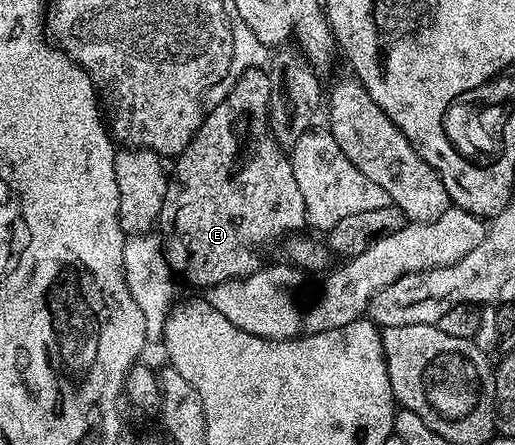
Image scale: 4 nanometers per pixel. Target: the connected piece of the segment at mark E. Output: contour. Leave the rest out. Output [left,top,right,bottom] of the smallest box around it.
[159,70,307,289]

